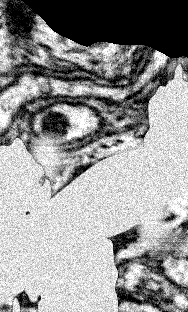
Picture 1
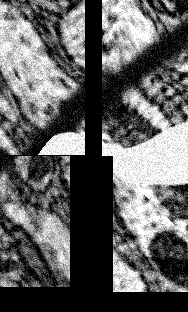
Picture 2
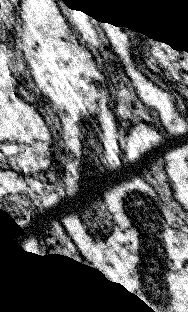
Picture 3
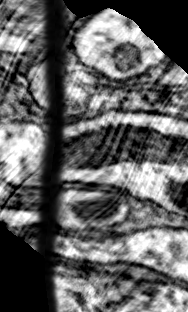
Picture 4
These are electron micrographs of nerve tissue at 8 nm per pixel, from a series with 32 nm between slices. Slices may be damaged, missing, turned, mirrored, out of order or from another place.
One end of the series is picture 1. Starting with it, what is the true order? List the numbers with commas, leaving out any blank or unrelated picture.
1, 2, 3, 4

